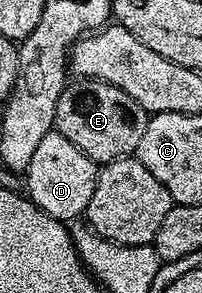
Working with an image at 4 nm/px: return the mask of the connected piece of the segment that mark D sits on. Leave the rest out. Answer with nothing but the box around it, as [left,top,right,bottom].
[25,131,98,223]

